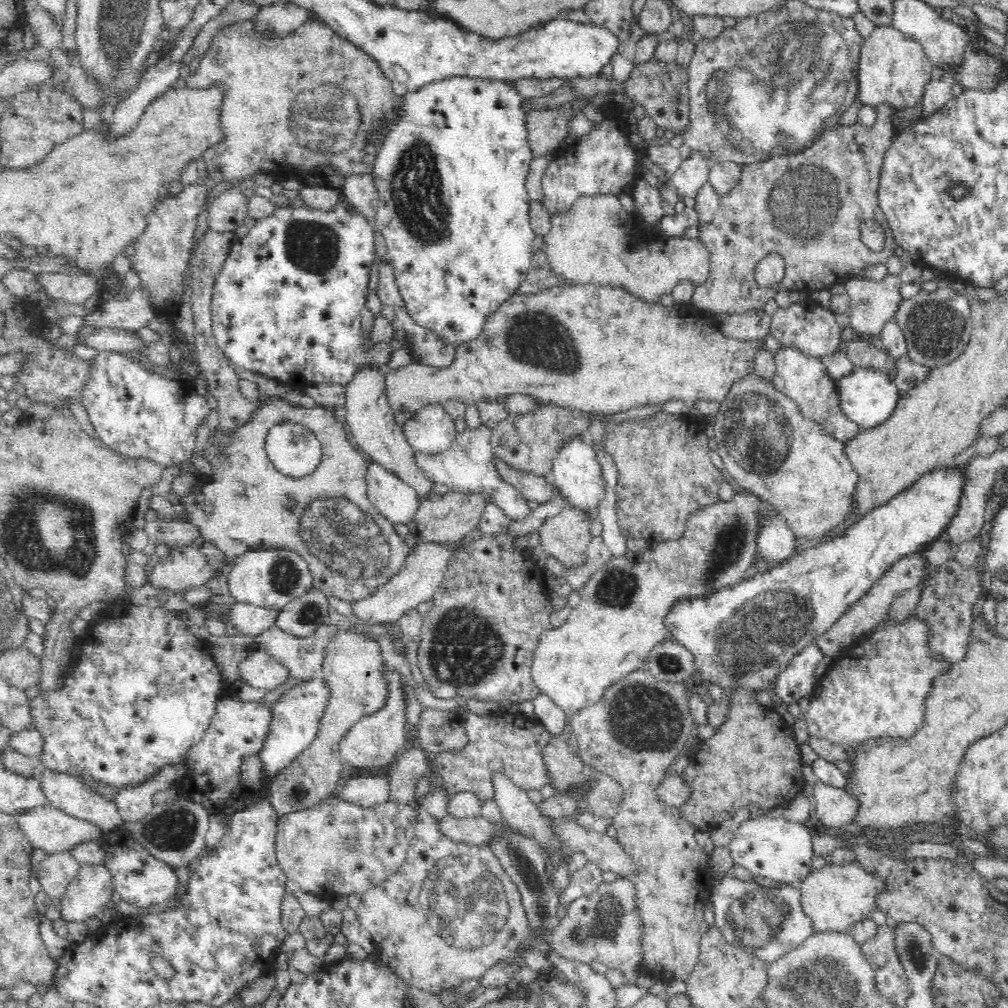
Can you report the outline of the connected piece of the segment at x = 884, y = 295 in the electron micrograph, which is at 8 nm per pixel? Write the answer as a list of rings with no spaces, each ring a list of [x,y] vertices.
[[[887,274],[881,280],[850,278],[845,281],[846,294],[850,298],[847,311],[849,324],[857,332],[852,341],[877,340],[878,335],[884,329],[884,324],[895,318],[895,312],[902,303],[900,286],[902,286],[902,280],[900,276],[894,274]]]

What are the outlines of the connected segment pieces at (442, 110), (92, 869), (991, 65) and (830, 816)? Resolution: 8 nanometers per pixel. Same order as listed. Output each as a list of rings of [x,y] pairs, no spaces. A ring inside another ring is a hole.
[[[454,74],[442,80],[428,82],[418,90],[400,94],[391,112],[394,120],[386,128],[383,142],[378,146],[374,156],[374,169],[371,173],[374,185],[378,189],[379,206],[374,216],[376,231],[385,240],[385,246],[390,257],[396,284],[404,299],[408,314],[420,327],[436,333],[444,343],[460,345],[470,339],[477,338],[482,333],[487,315],[491,315],[505,300],[517,295],[518,286],[526,280],[534,254],[532,241],[535,231],[529,220],[530,197],[526,193],[526,174],[530,162],[534,160],[530,148],[530,131],[527,122],[527,111],[524,107],[524,96],[517,89],[514,81],[498,78],[470,78],[468,74]]]
[[[81,865],[78,875],[56,902],[66,922],[85,922],[107,904],[115,889],[105,865]]]
[[[985,49],[984,52],[965,54],[965,64],[957,70],[955,82],[962,85],[963,90],[971,87],[992,87],[1004,74],[1004,64]]]
[[[820,782],[812,787],[814,802],[816,802],[814,813],[823,830],[831,829],[844,818],[852,819],[858,803],[850,799],[846,788],[838,788]]]

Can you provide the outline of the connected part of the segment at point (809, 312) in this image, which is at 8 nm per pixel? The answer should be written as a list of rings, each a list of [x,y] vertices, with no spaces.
[[[810,297],[792,302],[788,307],[778,308],[771,316],[769,328],[769,335],[774,336],[782,348],[794,347],[816,359],[840,352],[838,348],[841,342],[840,332],[834,314]]]

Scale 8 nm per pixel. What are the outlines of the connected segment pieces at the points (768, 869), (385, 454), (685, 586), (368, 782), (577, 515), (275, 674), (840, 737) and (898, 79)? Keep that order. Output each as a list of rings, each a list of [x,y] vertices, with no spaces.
[[[770,814],[753,815],[746,822],[742,822],[728,848],[734,863],[742,865],[754,877],[798,884],[811,874],[814,832],[810,824],[798,824]]]
[[[362,370],[352,382],[345,387],[345,424],[350,441],[356,447],[362,448],[371,461],[381,464],[383,468],[390,470],[402,481],[406,482],[419,494],[419,502],[425,498],[434,497],[432,484],[434,482],[426,478],[426,474],[420,465],[414,462],[414,449],[404,436],[402,427],[394,420],[393,411],[387,403],[386,394],[383,391],[383,379],[385,371]]]
[[[739,486],[734,487],[735,496],[730,502],[710,502],[705,508],[686,514],[683,532],[678,538],[667,539],[666,542],[650,543],[650,558],[644,562],[650,570],[632,568],[626,582],[620,580],[619,568],[606,563],[602,565],[584,586],[578,589],[580,603],[571,609],[571,614],[563,626],[546,630],[539,636],[534,651],[533,673],[531,677],[538,683],[539,692],[547,694],[564,712],[567,718],[577,709],[593,706],[601,700],[605,690],[626,678],[630,672],[646,668],[649,654],[663,642],[674,641],[673,634],[665,625],[671,610],[682,601],[696,597],[709,597],[720,589],[730,588],[733,584],[744,580],[744,572],[754,562],[757,549],[757,538],[764,525],[765,518],[777,511],[760,498]]]
[[[383,773],[354,774],[338,793],[342,800],[363,806],[380,806],[389,800],[388,780]]]
[[[568,506],[559,510],[537,531],[540,544],[551,556],[558,559],[566,568],[576,568],[584,564],[587,548],[591,541],[591,515],[576,507]]]
[[[255,649],[238,664],[238,679],[235,684],[243,683],[256,690],[267,692],[286,683],[289,677],[288,669],[280,661]]]
[[[916,614],[906,622],[884,622],[874,632],[867,631],[861,641],[853,641],[841,653],[832,657],[829,670],[818,678],[813,692],[808,696],[809,708],[805,723],[812,736],[826,739],[847,750],[862,746],[870,738],[910,738],[921,728],[925,717],[924,698],[933,689],[933,682],[952,666],[952,662],[932,649],[933,627],[930,620]]]
[[[876,24],[869,38],[861,44],[858,67],[861,93],[857,98],[862,105],[876,106],[888,102],[898,110],[916,106],[921,103],[922,90],[931,80],[933,67],[933,62],[916,39],[893,26]]]

